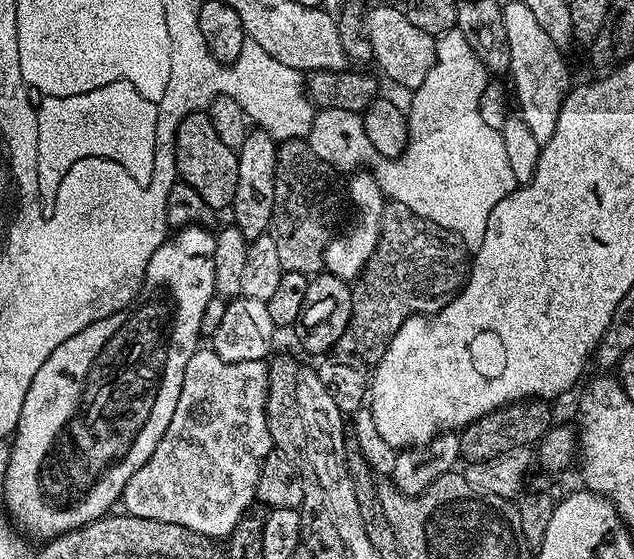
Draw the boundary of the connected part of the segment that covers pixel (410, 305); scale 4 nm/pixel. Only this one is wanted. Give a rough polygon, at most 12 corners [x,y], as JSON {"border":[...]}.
{"border":[[388,201],[335,352],[374,367],[468,280],[458,235]]}

